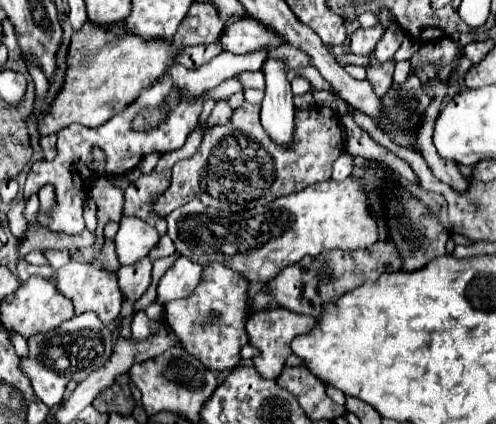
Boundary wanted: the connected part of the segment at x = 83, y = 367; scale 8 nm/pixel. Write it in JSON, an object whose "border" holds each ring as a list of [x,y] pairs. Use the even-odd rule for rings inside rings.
{"border":[[[86,311],[68,319],[48,333],[36,333],[28,339],[30,353],[20,359],[20,371],[30,379],[30,385],[48,407],[54,407],[62,402],[64,389],[68,381],[84,381],[92,371],[104,367],[104,363],[112,357],[114,337],[112,329],[100,321],[94,311]],[[58,373],[58,375],[54,375]]]}

